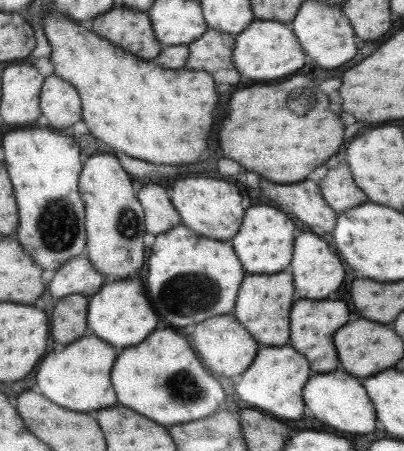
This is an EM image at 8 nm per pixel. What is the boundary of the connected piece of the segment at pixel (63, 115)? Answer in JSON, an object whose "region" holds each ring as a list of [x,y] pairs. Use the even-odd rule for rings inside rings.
{"region":[[[53,74],[45,77],[41,85],[39,108],[51,128],[67,128],[82,120],[79,94],[71,84]]]}

